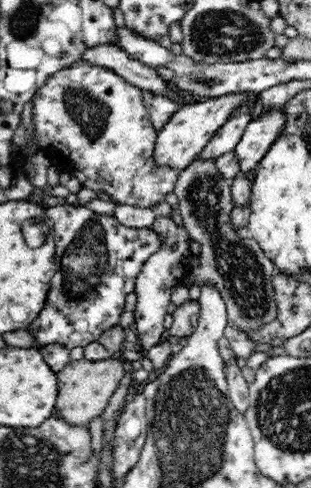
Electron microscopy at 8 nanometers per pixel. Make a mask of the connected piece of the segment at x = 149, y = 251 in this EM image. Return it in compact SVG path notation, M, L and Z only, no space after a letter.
M67 202L57 206L46 206L45 214L52 222L55 239L55 275L51 280L50 292L46 304L38 319L28 327L34 335L36 347L53 343L62 344L68 349L84 347L102 336L119 323L124 313L125 298L134 292L136 279L144 263L154 254L160 252L162 238L152 227L134 229L121 225L116 216L96 213L79 203Z

